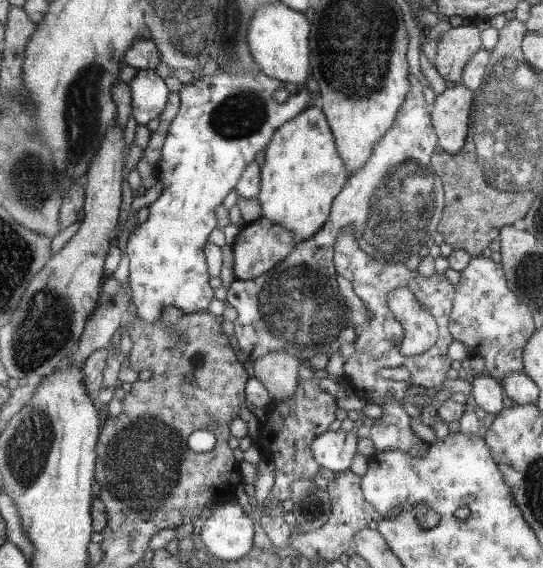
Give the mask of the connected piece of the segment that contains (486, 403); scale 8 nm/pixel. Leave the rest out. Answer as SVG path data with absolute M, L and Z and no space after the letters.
M471 374L469 378L471 385L471 397L477 407L486 413L497 413L502 408L504 393L502 386L495 379L487 377L487 374Z

